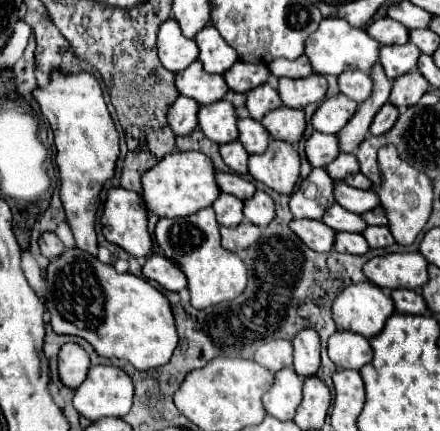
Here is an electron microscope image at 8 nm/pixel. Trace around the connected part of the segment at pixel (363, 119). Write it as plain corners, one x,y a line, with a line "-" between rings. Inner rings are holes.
377,63
371,71
371,77
373,77
373,83
375,83
375,89
373,89
373,95
359,105
357,113
351,117
351,121
345,125
345,129
341,129
341,133
337,133
339,137
339,147
341,147
341,153
351,153
359,147
359,143
367,137
369,133
369,125
375,117
375,113
387,103
389,99
389,91
391,91
391,81
385,77
381,65

